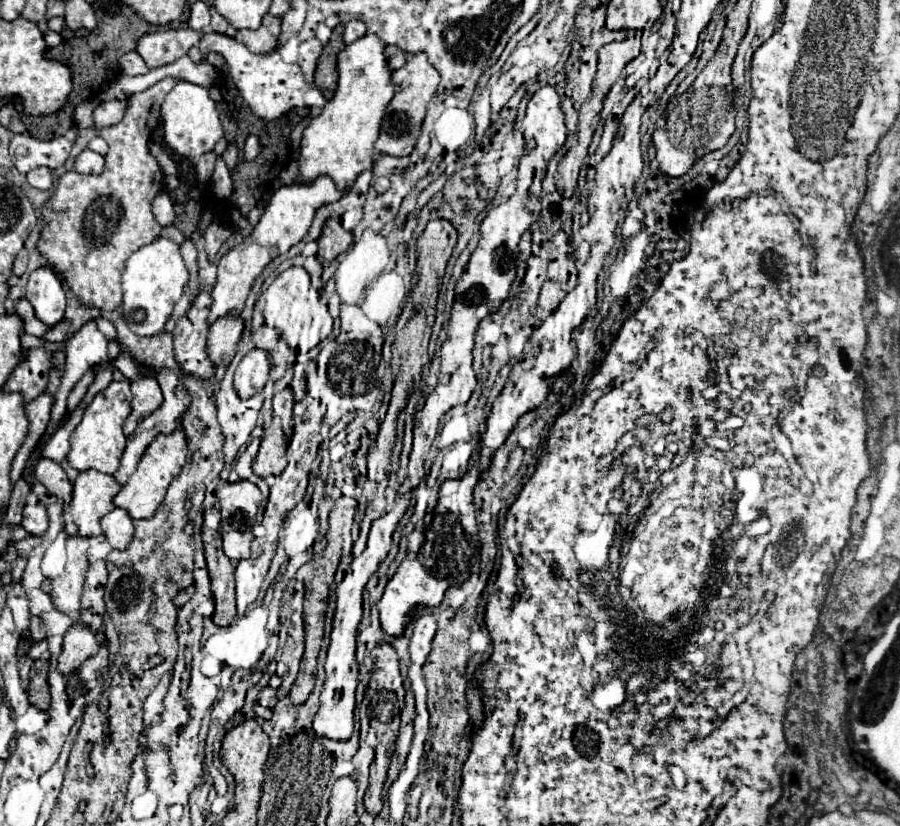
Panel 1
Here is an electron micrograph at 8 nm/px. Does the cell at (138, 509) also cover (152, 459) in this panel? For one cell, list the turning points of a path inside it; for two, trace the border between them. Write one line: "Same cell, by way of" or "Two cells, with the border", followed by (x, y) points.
Same cell, by way of (144, 486)

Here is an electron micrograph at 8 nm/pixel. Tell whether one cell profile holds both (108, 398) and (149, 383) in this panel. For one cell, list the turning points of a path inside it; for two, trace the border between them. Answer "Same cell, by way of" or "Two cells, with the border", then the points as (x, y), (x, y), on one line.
Two cells, with the border (126, 436), (123, 427), (129, 413), (132, 411), (132, 391), (130, 388), (132, 380)

